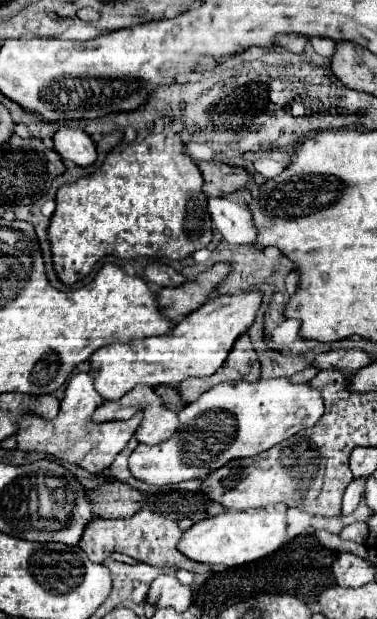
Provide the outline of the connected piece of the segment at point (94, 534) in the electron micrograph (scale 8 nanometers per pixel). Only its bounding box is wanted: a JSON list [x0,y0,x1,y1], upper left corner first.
[79,509,211,573]

